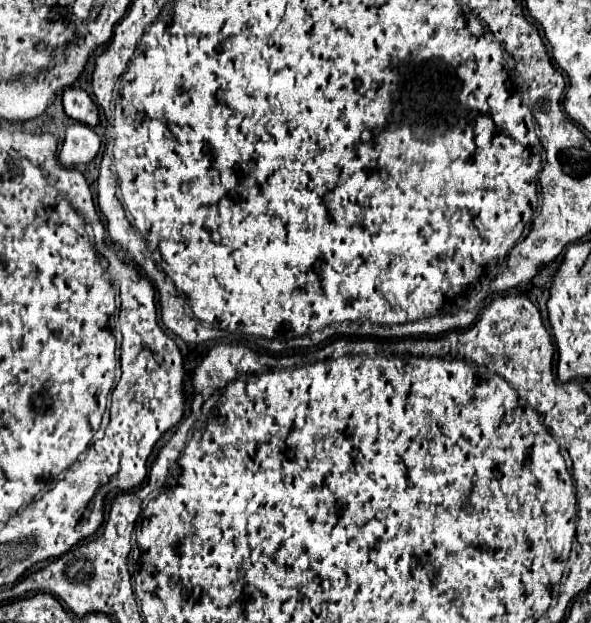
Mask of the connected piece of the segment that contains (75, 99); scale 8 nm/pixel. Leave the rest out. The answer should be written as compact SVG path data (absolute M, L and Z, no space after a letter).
M73 87L65 89L63 91L63 107L71 119L81 121L89 127L99 125L99 109L83 89L73 89Z

